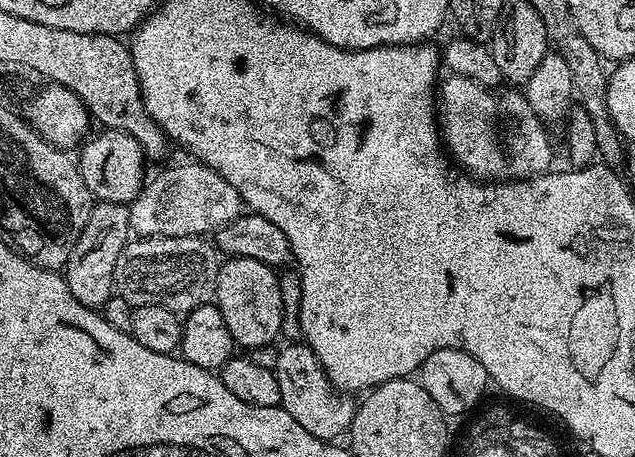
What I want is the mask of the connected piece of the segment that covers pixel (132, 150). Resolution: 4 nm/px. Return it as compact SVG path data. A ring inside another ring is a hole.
M104 129L97 137L95 135L89 136L79 146L79 153L78 168L80 174L97 202L127 206L144 188L146 158L144 148L138 143L138 139L134 139L134 135L121 129Z

